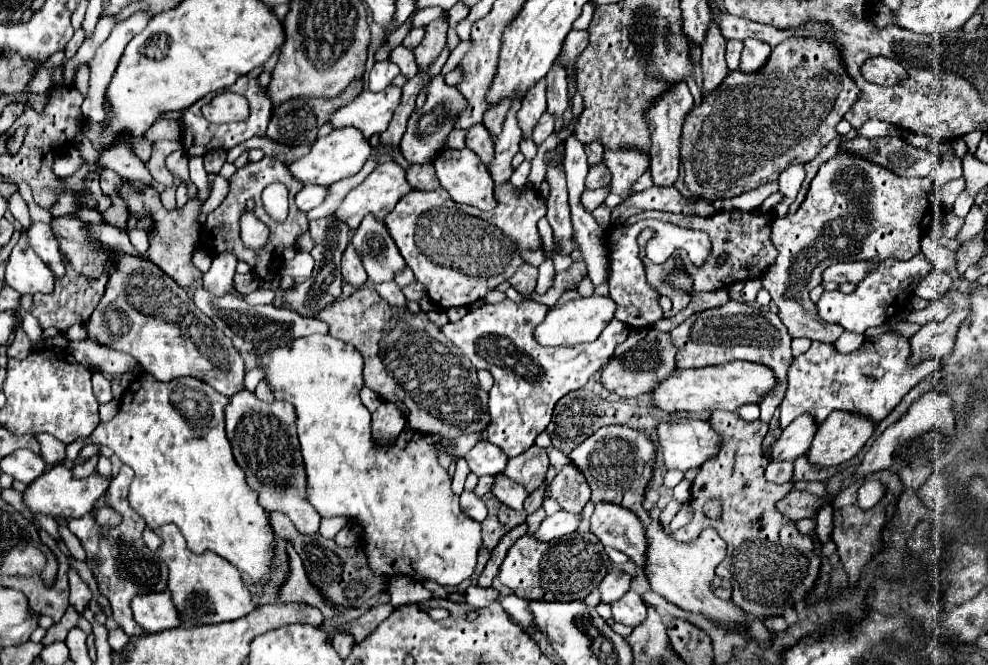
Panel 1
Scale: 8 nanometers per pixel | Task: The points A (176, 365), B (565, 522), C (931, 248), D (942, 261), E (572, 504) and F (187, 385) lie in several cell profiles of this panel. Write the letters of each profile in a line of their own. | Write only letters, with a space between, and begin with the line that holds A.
A
B
C D
E
F

